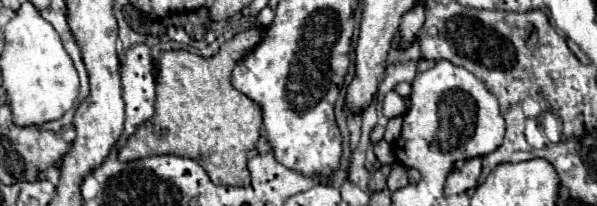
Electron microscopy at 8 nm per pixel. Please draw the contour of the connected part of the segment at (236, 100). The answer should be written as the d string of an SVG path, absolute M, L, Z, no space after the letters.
M258 28L238 32L226 40L212 58L202 58L186 50L162 52L154 62L158 70L154 116L136 128L126 146L118 152L118 158L128 162L152 154L186 156L200 162L214 184L248 186L250 174L246 160L260 138L262 114L248 96L230 84L230 74L234 64L260 42L258 32Z

